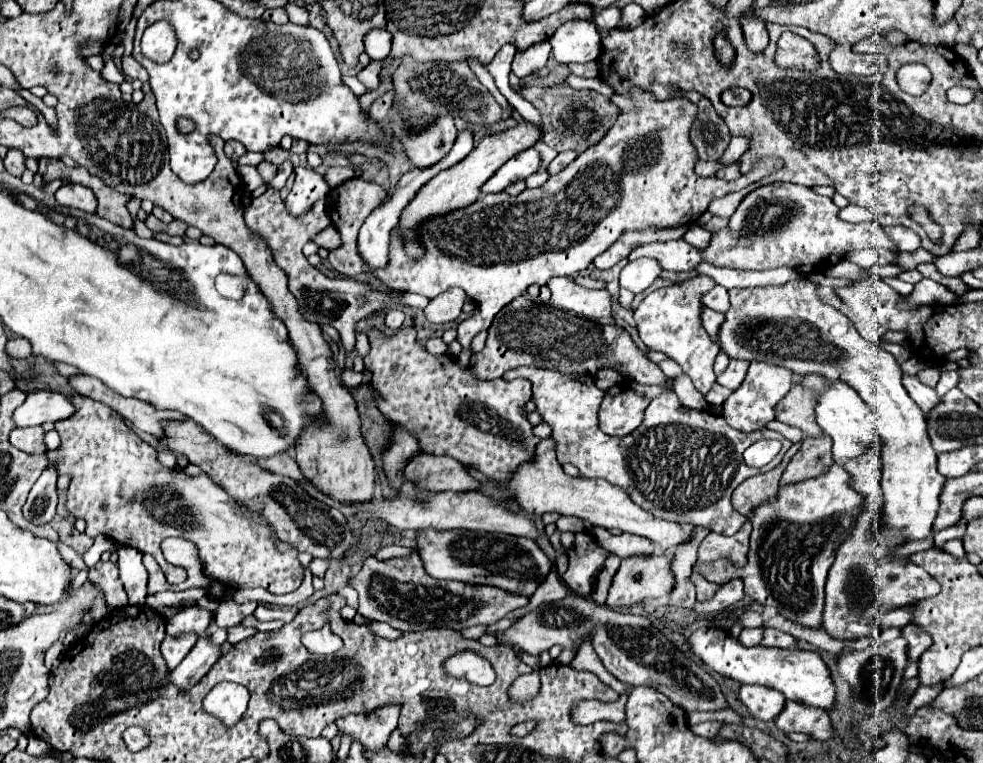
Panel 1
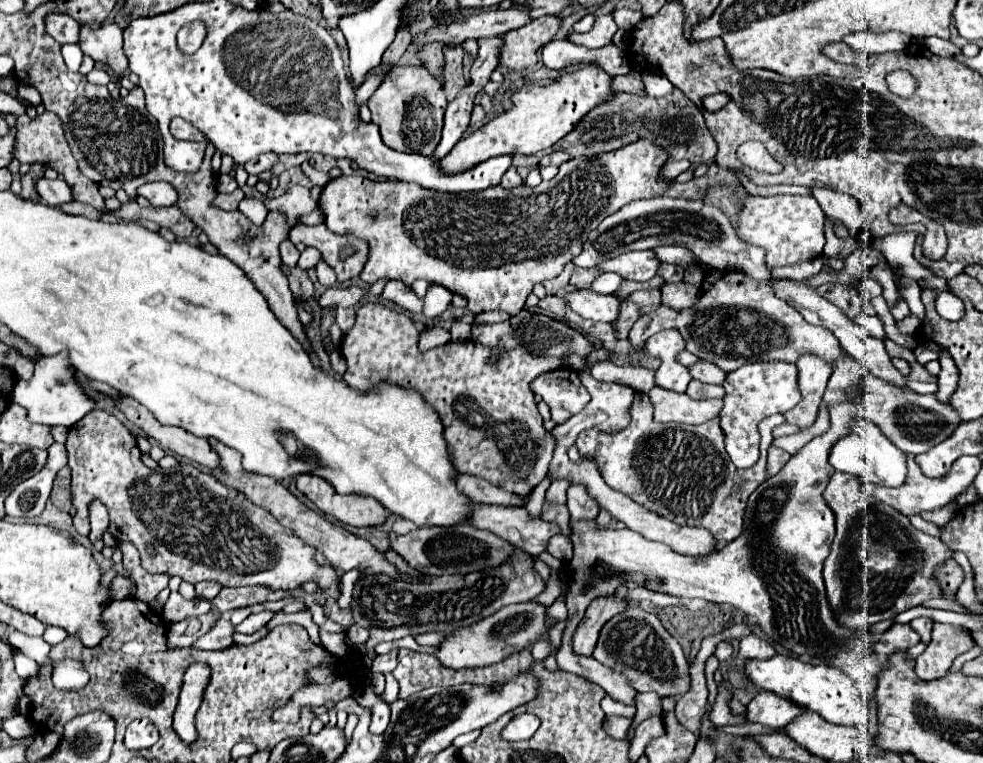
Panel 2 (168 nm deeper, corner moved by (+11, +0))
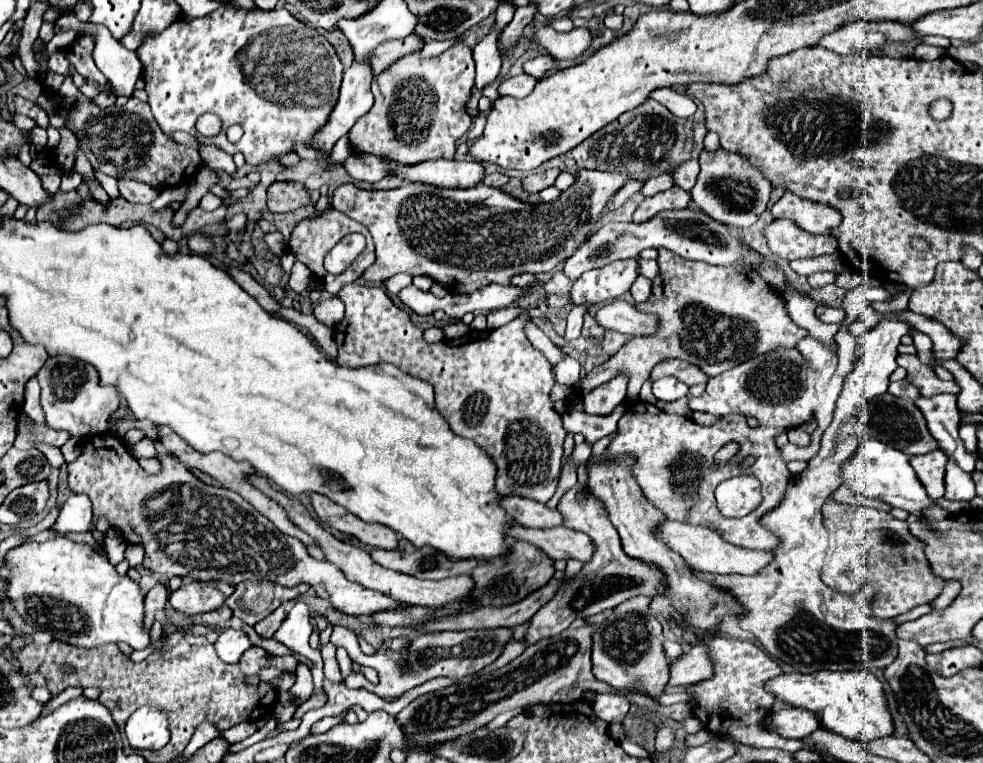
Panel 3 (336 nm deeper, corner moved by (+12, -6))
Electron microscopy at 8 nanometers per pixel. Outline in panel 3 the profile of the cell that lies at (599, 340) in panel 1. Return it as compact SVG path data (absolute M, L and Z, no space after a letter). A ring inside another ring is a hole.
M679 399L677 403L657 403L659 409L663 409L665 413L677 413L677 415L689 415L687 409L687 399Z

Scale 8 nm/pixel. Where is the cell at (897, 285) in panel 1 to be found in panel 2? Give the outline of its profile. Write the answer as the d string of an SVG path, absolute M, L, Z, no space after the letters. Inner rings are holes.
M870 277L864 278L857 286L858 294L860 295L860 290L864 292L869 292L873 297L882 294L881 285Z

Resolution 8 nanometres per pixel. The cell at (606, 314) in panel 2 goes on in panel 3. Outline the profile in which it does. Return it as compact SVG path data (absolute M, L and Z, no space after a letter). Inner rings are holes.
M621 299L601 307L597 313L597 323L603 329L613 329L631 337L651 337L659 327L657 315L637 311L633 305Z

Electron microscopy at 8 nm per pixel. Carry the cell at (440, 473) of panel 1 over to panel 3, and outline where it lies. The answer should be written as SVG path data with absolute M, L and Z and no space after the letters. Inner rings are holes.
M503 497L501 505L505 511L523 527L533 527L533 529L549 529L549 527L559 527L563 525L563 515L557 509L549 509L543 503L537 503L533 499L525 497Z

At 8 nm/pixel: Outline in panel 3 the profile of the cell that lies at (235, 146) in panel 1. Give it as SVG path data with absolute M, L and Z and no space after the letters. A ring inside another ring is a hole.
M201 167L201 171L195 173L195 177L193 177L193 181L191 181L191 185L189 185L189 197L187 197L187 201L175 211L175 217L173 217L173 225L175 225L175 227L181 227L181 225L183 225L183 221L187 219L187 213L199 205L201 197L203 197L203 195L209 191L209 187L213 187L213 185L217 185L215 173L213 173L211 169L207 169L207 167Z

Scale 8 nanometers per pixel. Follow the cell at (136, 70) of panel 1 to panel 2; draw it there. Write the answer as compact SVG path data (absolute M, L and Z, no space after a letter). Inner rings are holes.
M102 25L96 31L82 27L80 49L96 63L108 67L114 75L128 71L128 59L122 51L122 29L118 25Z

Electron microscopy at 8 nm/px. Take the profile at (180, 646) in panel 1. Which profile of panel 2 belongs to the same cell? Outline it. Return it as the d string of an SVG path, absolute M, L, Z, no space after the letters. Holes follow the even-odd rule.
M208 613L208 615L202 615L202 617L192 617L192 619L184 619L180 623L170 623L168 625L168 637L166 637L166 645L170 649L176 649L176 647L190 647L200 635L204 635L214 619L216 619L218 613Z

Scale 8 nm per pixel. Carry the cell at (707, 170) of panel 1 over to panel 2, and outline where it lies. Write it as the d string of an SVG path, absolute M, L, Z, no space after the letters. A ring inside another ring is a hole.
M670 159L668 165L664 165L662 169L662 175L666 179L676 179L682 171L686 171L690 167L690 161L676 161L676 159Z

